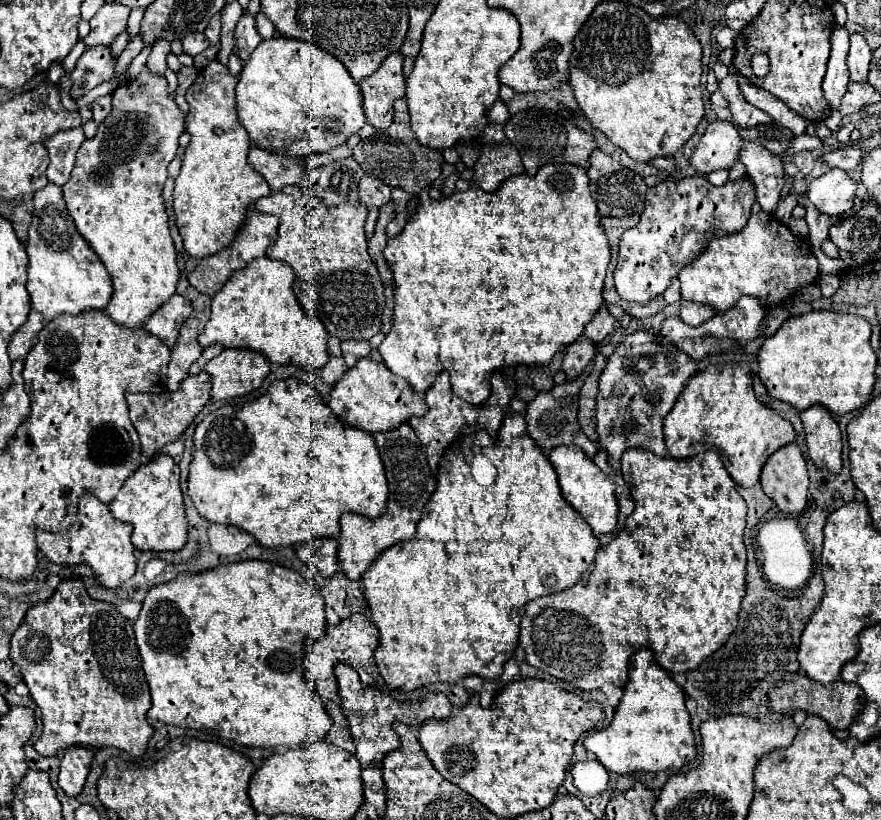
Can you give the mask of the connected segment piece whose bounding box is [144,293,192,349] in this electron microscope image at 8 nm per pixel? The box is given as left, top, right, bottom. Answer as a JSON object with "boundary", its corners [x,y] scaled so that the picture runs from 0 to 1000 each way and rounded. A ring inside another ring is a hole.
{"boundary":[[[200,357],[188,372],[184,372],[177,382],[170,384],[170,389],[163,394],[163,401],[170,409],[179,411],[184,418],[188,418],[191,426],[195,426],[202,413],[202,404],[216,387],[216,382],[218,370]]]}

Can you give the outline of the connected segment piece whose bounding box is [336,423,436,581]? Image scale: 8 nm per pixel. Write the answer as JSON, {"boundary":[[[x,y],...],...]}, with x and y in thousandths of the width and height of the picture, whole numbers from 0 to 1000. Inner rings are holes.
{"boundary":[[[463,516],[454,518],[449,526],[440,528],[427,528],[427,545],[431,550],[431,560],[438,572],[440,591],[443,591],[443,606],[438,626],[429,633],[418,633],[411,628],[388,628],[386,630],[386,655],[384,655],[384,687],[388,689],[388,696],[395,706],[406,709],[413,696],[425,687],[425,682],[438,672],[440,667],[463,660],[472,650],[472,638],[479,628],[479,621],[484,611],[490,606],[495,584],[488,577],[488,570],[481,560],[481,550],[477,550],[477,538],[468,521]]]}

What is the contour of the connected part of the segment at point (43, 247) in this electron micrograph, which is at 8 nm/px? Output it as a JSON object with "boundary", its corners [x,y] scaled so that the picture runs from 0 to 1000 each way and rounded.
{"boundary":[[[52,226],[39,238],[39,262],[32,282],[32,357],[36,365],[36,377],[32,391],[9,421],[9,433],[14,440],[30,438],[32,428],[41,421],[43,406],[70,382],[89,384],[98,379],[118,379],[127,365],[127,345],[120,326],[111,311],[98,299],[93,287],[86,282],[82,265],[75,260],[70,230],[64,226]]]}

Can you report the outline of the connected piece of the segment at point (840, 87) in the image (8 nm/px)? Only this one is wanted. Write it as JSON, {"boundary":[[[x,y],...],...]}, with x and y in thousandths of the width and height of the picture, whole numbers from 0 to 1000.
{"boundary":[[[949,30],[944,38],[944,62],[942,62],[942,74],[940,74],[940,87],[933,101],[935,116],[947,133],[953,128],[953,121],[958,118],[960,106],[963,106],[963,82],[960,82],[963,57],[965,57],[963,38]]]}

